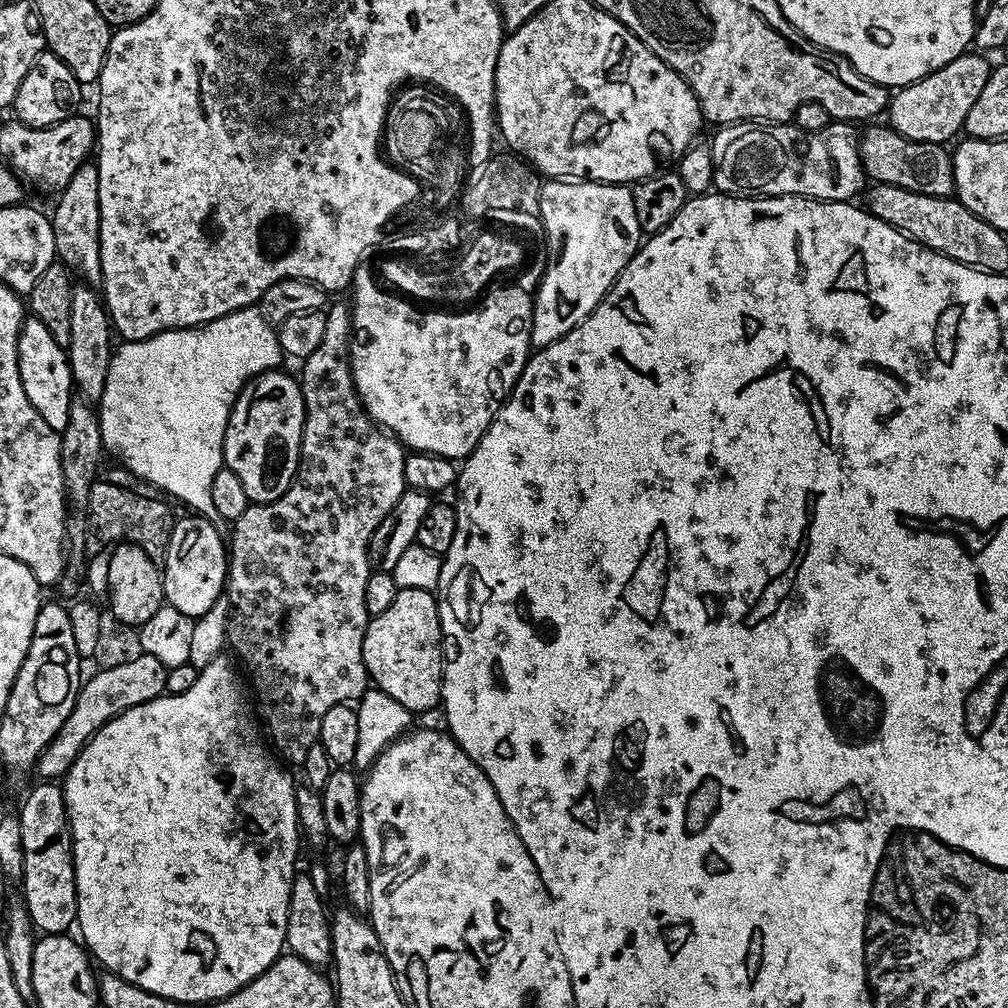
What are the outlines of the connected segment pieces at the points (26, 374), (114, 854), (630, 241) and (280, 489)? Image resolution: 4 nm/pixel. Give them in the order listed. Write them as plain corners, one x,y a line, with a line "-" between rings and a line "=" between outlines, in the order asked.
33,316
25,319
16,350
20,381
26,390
26,398
30,398
30,406
34,406
34,410
38,410
38,414
42,414
44,421
58,434
63,433
68,425
68,408
74,399
74,381
67,353
45,324
=
224,658
214,659
200,669
194,686
190,686
186,694
165,694
156,700
147,700
118,714
89,738
76,761
64,773
62,787
68,807
68,824
72,827
72,861
78,898
76,924
80,928
79,939
83,947
91,953
97,965
104,964
100,966
107,971
118,973
134,986
142,986
142,990
162,994
162,998
174,998
189,1006
207,1006
211,1000
226,998
258,978
258,974
265,972
282,955
286,948
284,939
290,890
298,875
296,851
302,845
302,833
296,822
297,785
292,784
283,767
285,765
262,739
262,728
254,715
253,705
249,697
248,700
244,697
235,670
=
552,178
547,183
538,192
538,215
544,221
548,262
540,277
532,309
531,343
540,350
547,348
555,340
571,332
587,316
591,316
642,243
631,187
599,182
573,182
568,178
=
265,370
241,388
224,431
224,463
238,474
238,482
242,482
253,504
269,504
282,498
300,466
304,396
295,375
276,371
280,370

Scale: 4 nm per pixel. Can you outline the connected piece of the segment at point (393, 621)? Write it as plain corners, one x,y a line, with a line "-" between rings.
401,588
382,614
371,617
364,632
362,658
371,683
402,702
413,714
428,712
441,703
444,649
440,634
440,605
427,588

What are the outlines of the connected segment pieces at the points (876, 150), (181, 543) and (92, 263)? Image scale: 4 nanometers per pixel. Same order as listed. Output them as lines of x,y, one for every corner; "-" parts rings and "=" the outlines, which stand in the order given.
891,127
872,128
865,136
858,140
860,158
865,173
873,176
873,181
882,184
893,184
896,188
905,188
911,192
918,192
922,196
953,195
956,179
952,173
952,158
949,149
936,142
922,140
908,140
=
199,514
181,515
170,534
170,546
164,555
162,575
164,598
182,614
202,617
225,591
228,575
226,544
220,541
220,532
209,517
=
85,162
59,193
56,213
51,213
57,257
68,264
80,264
89,285
101,283
100,274
100,207
98,206
98,170
95,163

